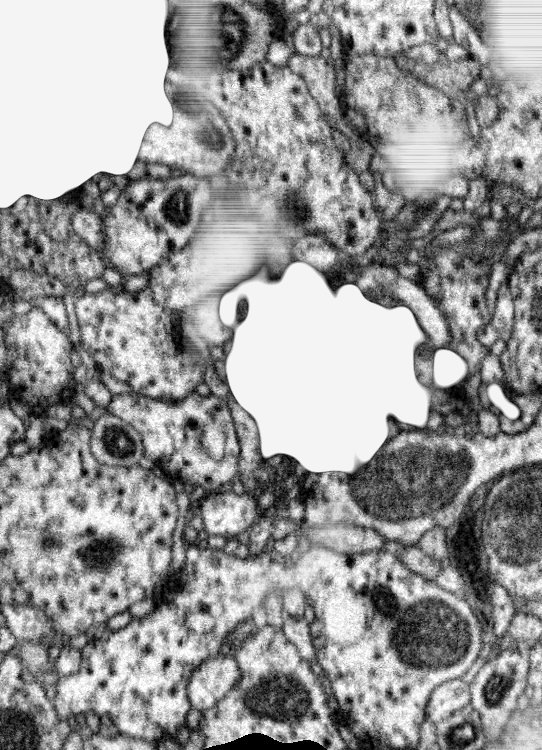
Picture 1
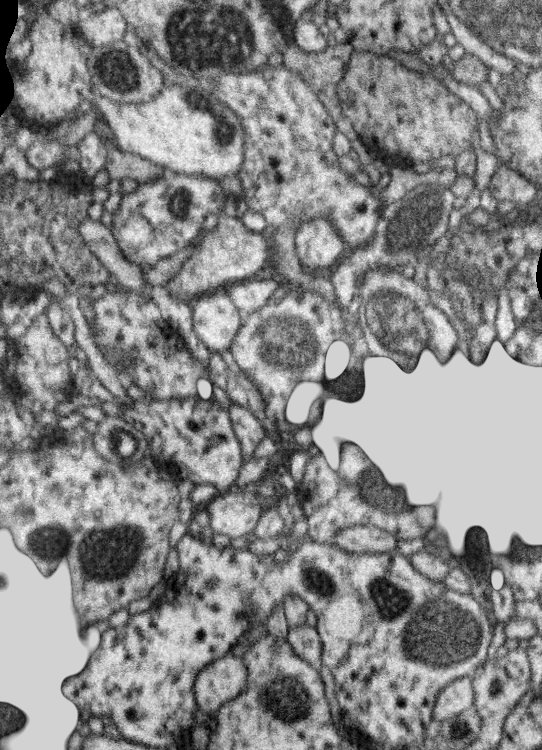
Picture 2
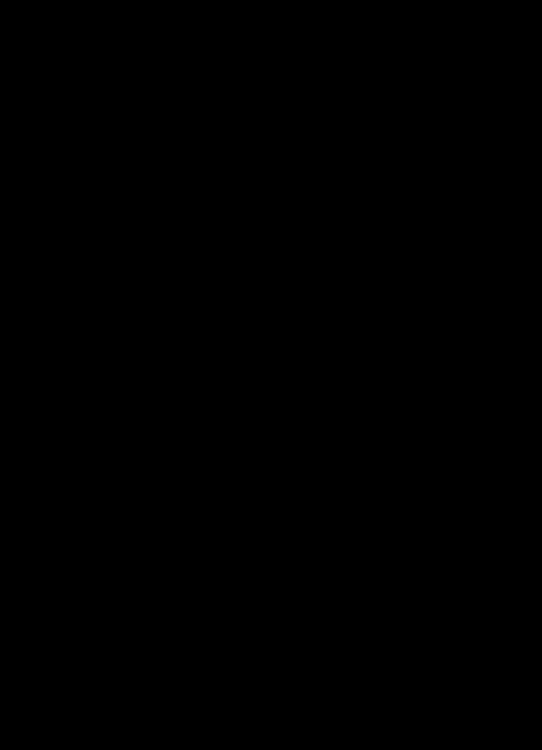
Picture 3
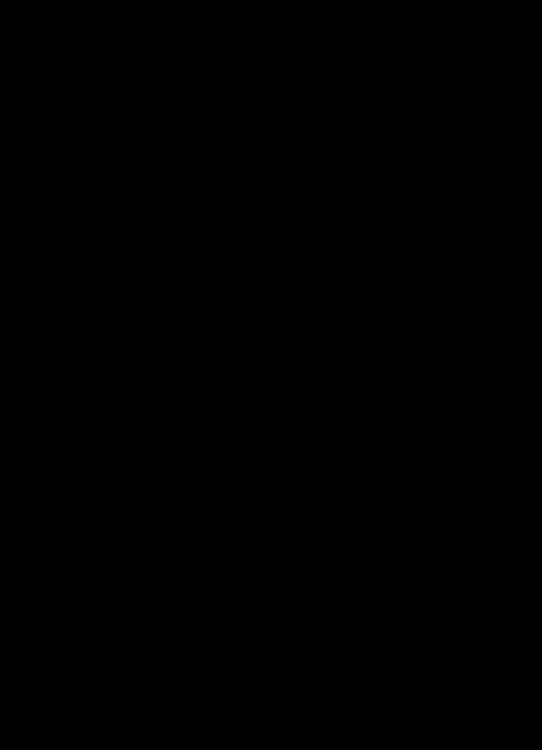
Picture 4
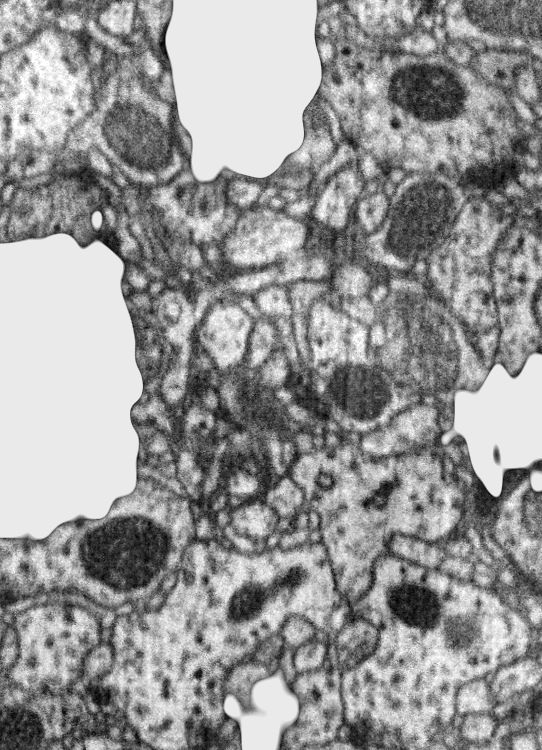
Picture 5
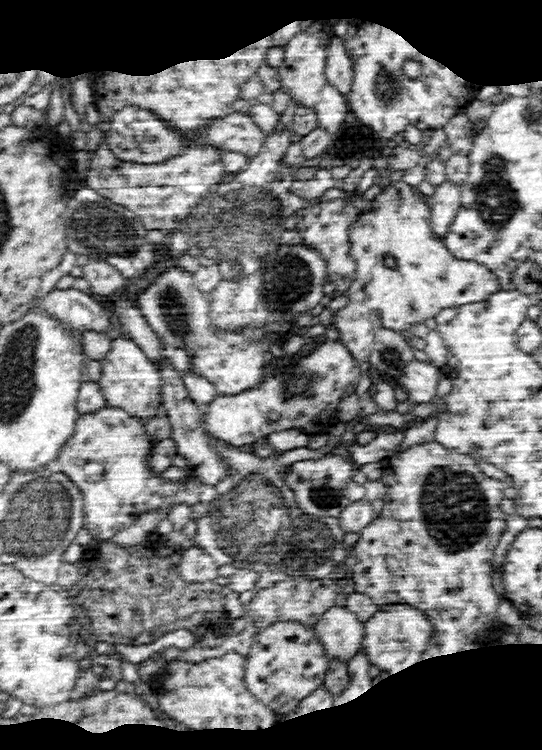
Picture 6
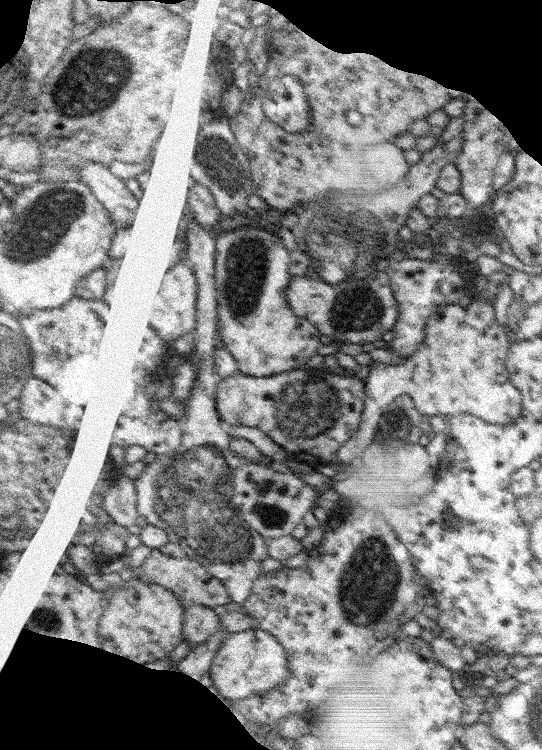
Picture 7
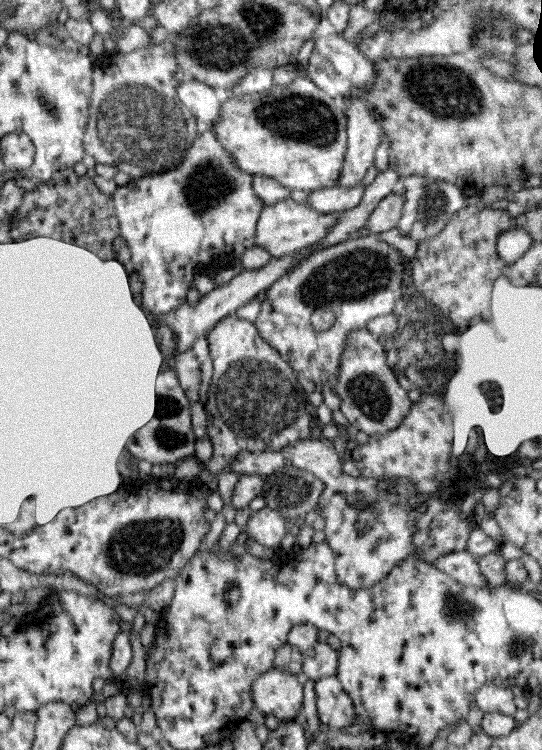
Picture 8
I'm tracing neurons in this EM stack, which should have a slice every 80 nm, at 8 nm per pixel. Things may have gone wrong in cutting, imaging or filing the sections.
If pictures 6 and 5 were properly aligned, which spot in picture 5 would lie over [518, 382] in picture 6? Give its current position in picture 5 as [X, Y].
[253, 621]

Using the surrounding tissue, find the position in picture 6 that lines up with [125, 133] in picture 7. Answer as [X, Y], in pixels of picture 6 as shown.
[35, 244]

